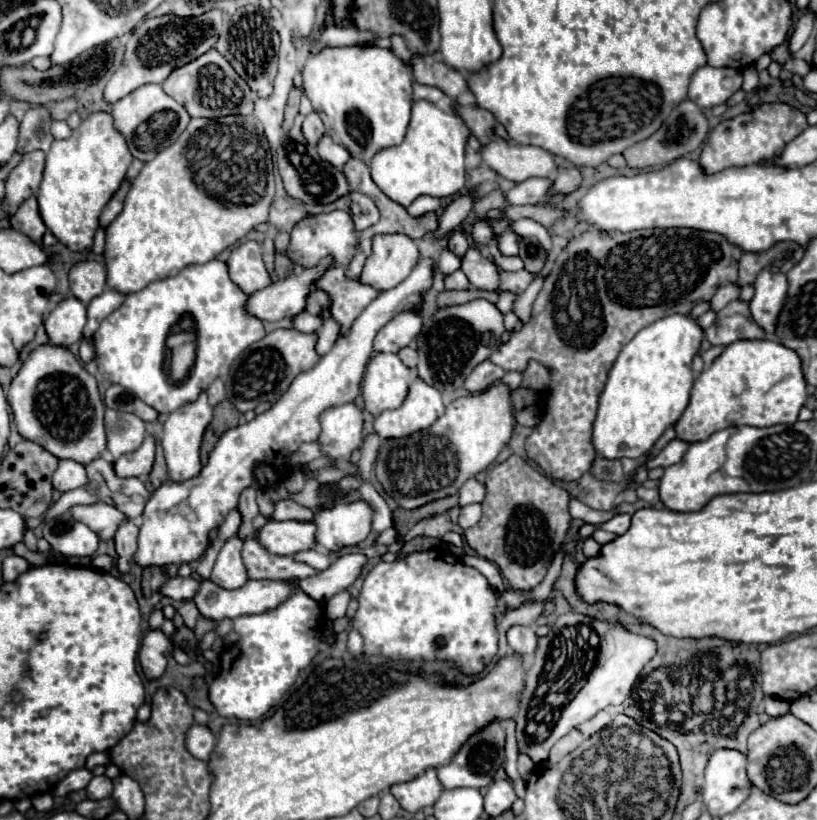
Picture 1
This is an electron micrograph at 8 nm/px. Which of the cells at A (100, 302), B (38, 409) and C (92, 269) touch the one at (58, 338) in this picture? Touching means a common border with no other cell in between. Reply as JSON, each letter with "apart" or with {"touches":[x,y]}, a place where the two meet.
{"A":{"touches":[85,323]},"B":{"touches":[57,345]},"C":{"touches":[78,299]}}

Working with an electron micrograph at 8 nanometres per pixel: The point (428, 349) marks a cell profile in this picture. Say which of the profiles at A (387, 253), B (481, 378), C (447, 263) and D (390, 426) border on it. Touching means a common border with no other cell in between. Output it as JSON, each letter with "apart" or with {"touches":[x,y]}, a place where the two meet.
{"A":"apart","B":{"touches":[471,371]},"C":"apart","D":{"touches":[430,385]}}

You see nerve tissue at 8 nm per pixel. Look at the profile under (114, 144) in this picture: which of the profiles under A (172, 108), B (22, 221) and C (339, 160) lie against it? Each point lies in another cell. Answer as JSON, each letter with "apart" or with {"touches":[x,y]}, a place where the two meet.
{"A":{"touches":[121,134]},"B":{"touches":[39,213]},"C":"apart"}

